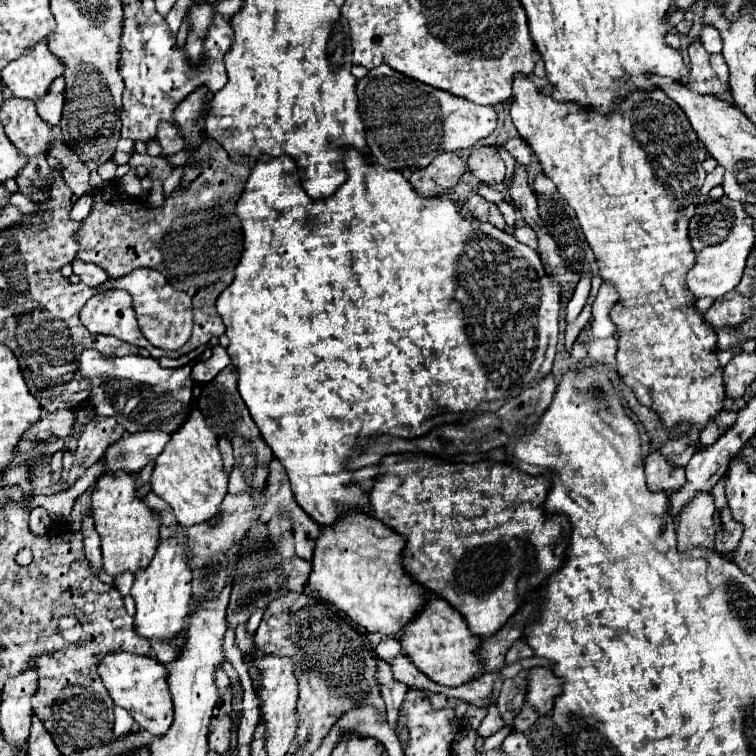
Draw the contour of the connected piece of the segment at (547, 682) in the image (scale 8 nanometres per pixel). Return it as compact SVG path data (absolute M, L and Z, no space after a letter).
M544 667L530 669L530 685L526 701L536 707L540 715L550 715L556 697L562 693L562 681Z

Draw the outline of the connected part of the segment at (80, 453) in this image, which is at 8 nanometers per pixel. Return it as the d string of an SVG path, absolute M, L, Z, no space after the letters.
M100 417L92 419L86 425L86 431L78 439L78 449L76 457L84 469L92 467L98 459L104 457L106 449L116 443L124 435L124 427L114 419L114 417Z

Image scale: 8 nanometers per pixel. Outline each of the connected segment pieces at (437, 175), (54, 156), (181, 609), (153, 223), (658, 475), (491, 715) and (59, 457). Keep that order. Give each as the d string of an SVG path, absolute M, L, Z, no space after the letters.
M442 153L426 169L416 169L410 183L420 197L440 197L450 193L466 171L466 159L456 153Z
M52 141L46 149L46 157L52 169L60 169L66 185L76 197L82 197L88 191L90 171L68 145L62 141Z
M178 533L178 537L170 541L160 541L150 565L134 573L134 585L130 591L130 595L136 601L134 631L148 641L170 641L184 631L184 623L190 609L190 579L192 579L184 551L186 537Z
M228 155L206 163L200 175L188 185L174 191L160 207L148 207L134 199L104 201L102 187L94 189L94 207L82 221L76 239L80 251L76 258L100 265L112 279L120 279L138 267L158 269L174 289L184 291L194 303L194 335L178 357L186 355L212 337L220 337L226 327L216 311L216 299L234 279L234 267L244 249L242 225L234 213L244 185L250 175L250 159L232 161Z
M652 451L646 455L644 461L646 467L646 483L650 491L664 491L664 493L674 493L678 491L678 487L684 485L684 469L682 467L670 467L666 463L666 459Z
M492 705L490 709L488 709L488 713L486 713L486 717L484 717L484 721L480 723L480 727L476 729L476 735L478 737L484 737L484 735L494 735L496 731L500 731L504 727L504 721L502 721L502 717L500 717L500 713L498 713L498 707L496 705Z
M58 451L56 455L54 455L54 459L51 461L51 476L52 476L52 483L56 483L61 479L61 472L63 469L63 451Z

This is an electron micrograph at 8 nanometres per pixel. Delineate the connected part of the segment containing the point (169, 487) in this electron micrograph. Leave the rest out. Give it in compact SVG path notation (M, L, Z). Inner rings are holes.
M198 409L190 413L186 425L182 425L178 433L172 433L170 445L158 455L156 463L150 479L152 491L172 505L180 525L190 527L220 517L220 505L228 493L228 473L224 471L222 457L216 449L216 435L208 429Z

